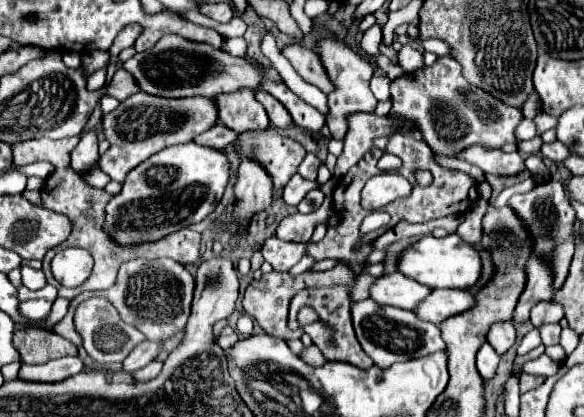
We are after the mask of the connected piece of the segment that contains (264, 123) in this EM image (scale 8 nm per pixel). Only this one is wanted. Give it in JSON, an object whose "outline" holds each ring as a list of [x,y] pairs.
{"outline":[[[238,89],[234,93],[214,97],[218,119],[236,133],[266,129],[270,121],[262,109],[262,103],[258,103],[254,95],[254,89]]]}

